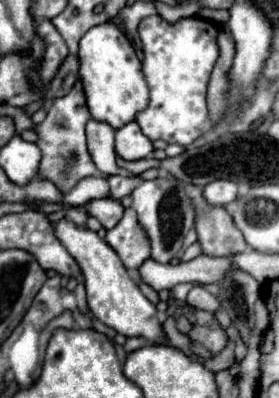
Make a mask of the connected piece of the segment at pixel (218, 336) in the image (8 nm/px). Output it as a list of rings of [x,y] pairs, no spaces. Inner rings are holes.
[[[214,318],[214,322],[210,326],[194,326],[188,334],[190,342],[196,342],[200,346],[204,346],[206,350],[210,350],[212,354],[218,354],[226,348],[228,344],[228,336],[226,330],[218,324],[218,320]]]

